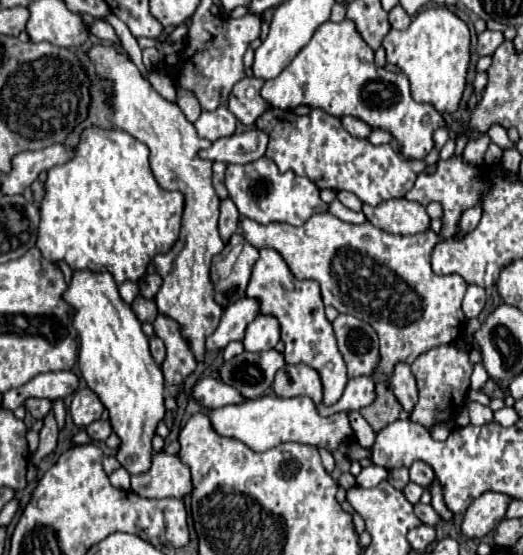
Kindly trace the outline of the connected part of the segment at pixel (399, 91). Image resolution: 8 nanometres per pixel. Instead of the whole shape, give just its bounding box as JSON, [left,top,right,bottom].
[261,20,445,160]

